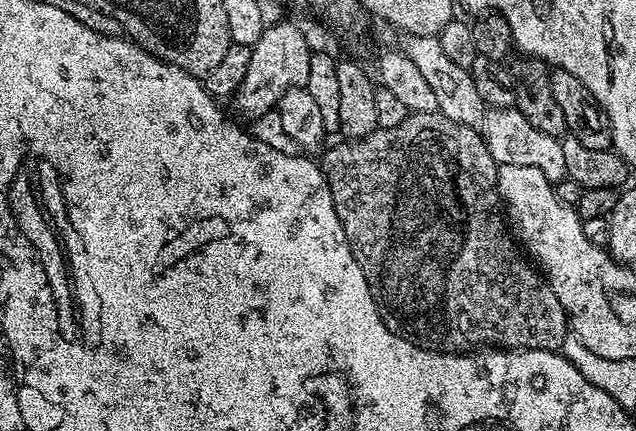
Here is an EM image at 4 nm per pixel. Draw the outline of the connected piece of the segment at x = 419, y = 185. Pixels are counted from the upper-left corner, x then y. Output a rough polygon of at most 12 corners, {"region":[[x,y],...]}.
{"region":[[440,111],[323,149],[395,336],[560,352],[497,162]]}

